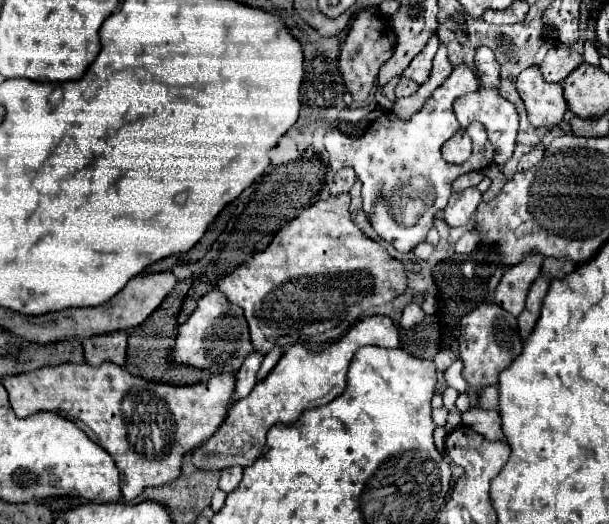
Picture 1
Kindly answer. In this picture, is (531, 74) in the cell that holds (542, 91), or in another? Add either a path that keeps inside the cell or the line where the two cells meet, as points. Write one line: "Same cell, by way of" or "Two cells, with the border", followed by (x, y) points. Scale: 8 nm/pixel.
Same cell, by way of (538, 82)

